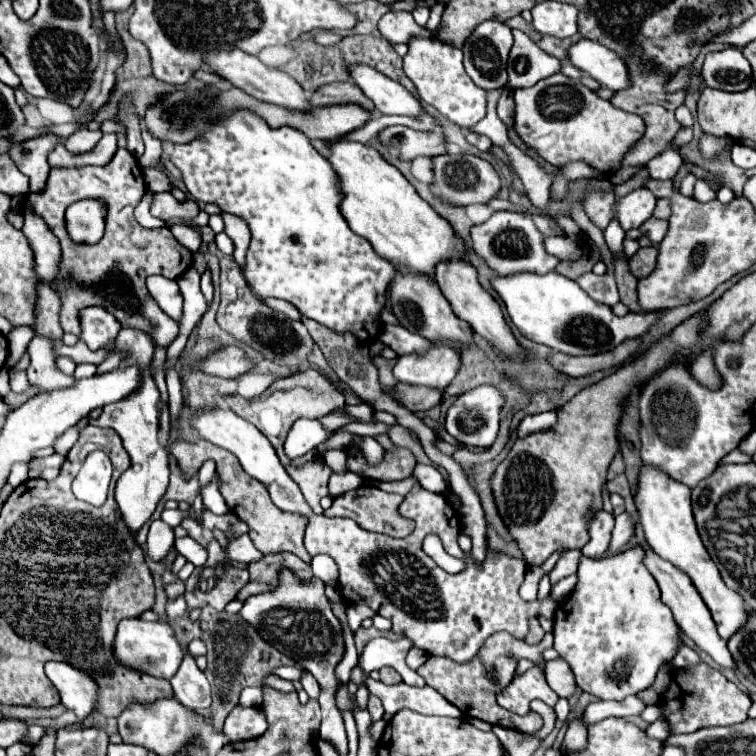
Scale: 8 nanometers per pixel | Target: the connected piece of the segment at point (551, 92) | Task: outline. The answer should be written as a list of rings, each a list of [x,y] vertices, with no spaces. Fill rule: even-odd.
[[[555,74],[549,80],[541,80],[539,84],[531,88],[513,90],[513,98],[517,106],[517,116],[515,116],[515,126],[513,126],[515,134],[525,142],[527,148],[537,152],[539,158],[543,158],[545,162],[553,166],[567,164],[571,160],[589,160],[591,164],[595,164],[595,168],[603,168],[605,174],[613,174],[615,170],[621,168],[619,164],[623,162],[625,154],[645,134],[645,122],[641,116],[615,108],[609,100],[599,98],[593,90],[583,86],[579,80],[575,80],[573,84],[571,78],[563,74]]]

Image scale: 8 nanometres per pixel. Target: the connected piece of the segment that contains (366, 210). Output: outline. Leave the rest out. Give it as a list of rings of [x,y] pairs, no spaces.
[[[335,140],[329,144],[329,162],[339,178],[339,190],[343,200],[339,210],[349,228],[367,238],[375,252],[387,258],[393,266],[407,272],[407,268],[419,270],[433,278],[435,264],[447,258],[467,258],[465,244],[455,236],[451,224],[441,218],[407,182],[407,178],[389,164],[375,148],[353,140]]]

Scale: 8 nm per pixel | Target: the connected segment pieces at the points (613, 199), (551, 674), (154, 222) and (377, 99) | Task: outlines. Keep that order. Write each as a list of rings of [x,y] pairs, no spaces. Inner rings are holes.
[[[615,186],[609,190],[587,188],[583,196],[585,214],[601,230],[605,230],[611,220],[617,220],[625,232],[639,228],[653,214],[655,202],[655,196],[647,188],[637,188],[623,198],[615,196]]]
[[[563,658],[551,660],[545,664],[545,674],[547,674],[547,684],[563,698],[569,698],[571,694],[575,694],[577,684],[575,678],[571,676],[569,666],[565,664]]]
[[[145,192],[143,200],[141,200],[139,206],[135,208],[135,220],[137,220],[143,228],[161,228],[161,226],[165,226],[165,222],[159,220],[159,218],[155,218],[155,216],[151,216],[151,212],[149,212],[151,196],[153,196],[151,192]]]
[[[351,64],[347,68],[351,82],[363,90],[363,94],[375,104],[381,114],[399,114],[399,116],[417,116],[421,114],[419,100],[409,94],[399,82],[389,80],[375,68],[365,64]]]

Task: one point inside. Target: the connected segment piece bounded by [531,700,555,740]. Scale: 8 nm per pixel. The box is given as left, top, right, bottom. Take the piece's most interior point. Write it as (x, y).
(547, 713)

